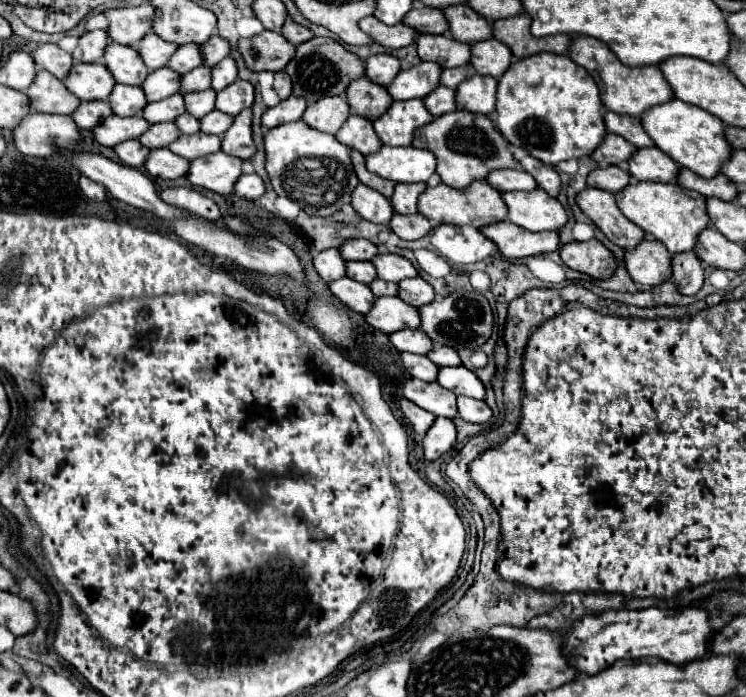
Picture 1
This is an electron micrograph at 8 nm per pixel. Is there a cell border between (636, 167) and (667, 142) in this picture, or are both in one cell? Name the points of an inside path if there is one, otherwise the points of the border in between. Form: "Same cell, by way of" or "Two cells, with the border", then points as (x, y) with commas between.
Two cells, with the border (654, 146), (658, 147), (658, 150), (661, 150), (662, 154), (667, 154), (668, 158), (673, 159), (674, 164), (677, 164), (678, 168)

